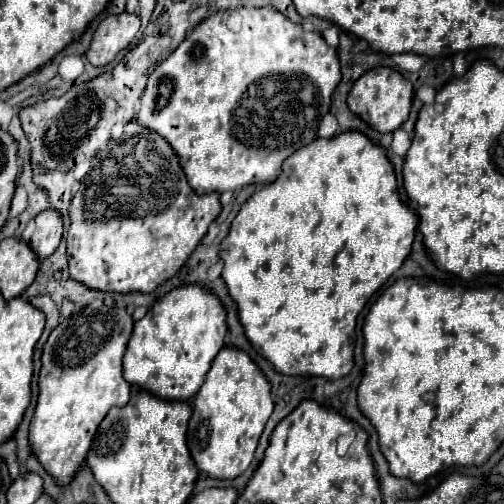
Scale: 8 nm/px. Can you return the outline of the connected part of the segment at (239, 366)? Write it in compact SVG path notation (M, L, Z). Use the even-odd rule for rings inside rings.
M220 349L202 389L194 397L188 423L188 449L198 471L212 479L236 479L242 475L254 459L258 439L272 409L270 383L258 365L242 349Z

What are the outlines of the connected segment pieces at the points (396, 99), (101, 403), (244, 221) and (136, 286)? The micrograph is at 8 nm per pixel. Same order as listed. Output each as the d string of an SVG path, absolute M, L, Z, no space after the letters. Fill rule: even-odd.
M376 67L364 73L354 83L352 91L348 93L348 109L354 115L358 115L362 121L366 121L372 129L380 133L392 133L408 119L412 97L414 97L414 89L410 81L406 81L398 71L390 67Z
M88 305L60 321L42 349L38 405L28 429L32 451L42 467L64 487L82 467L94 433L112 407L124 407L130 385L122 377L122 357L130 339L132 315L116 305Z
M346 131L346 133L340 133L332 139L314 139L308 147L302 147L300 151L292 153L284 161L280 179L262 187L260 191L256 191L252 197L246 199L246 203L242 205L238 215L234 217L226 239L220 245L220 259L224 261L222 279L228 287L230 297L236 301L238 317L240 317L240 323L244 327L244 333L246 333L248 341L256 347L256 351L264 359L268 359L274 365L274 369L278 373L284 373L284 375L310 373L310 375L322 375L322 377L328 377L328 379L340 379L344 375L348 375L352 365L354 365L354 359L352 359L352 347L354 345L352 345L350 337L354 335L354 329L356 329L356 317L364 309L364 305L370 301L370 297L406 261L406 257L412 249L416 225L418 225L416 215L398 197L394 169L392 169L392 163L388 161L388 157L386 157L386 151L380 145L372 143L364 133Z
M132 121L124 125L120 139L110 139L108 145L92 157L90 171L80 181L80 189L74 195L68 213L68 265L74 281L108 293L152 293L160 283L174 277L198 247L210 223L220 213L220 201L216 193L196 195L190 189L172 147L152 129Z

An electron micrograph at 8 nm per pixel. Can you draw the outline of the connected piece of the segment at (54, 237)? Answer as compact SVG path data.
M48 209L36 215L36 231L34 231L34 241L30 239L32 251L36 251L38 259L50 257L62 239L62 219L56 211Z

